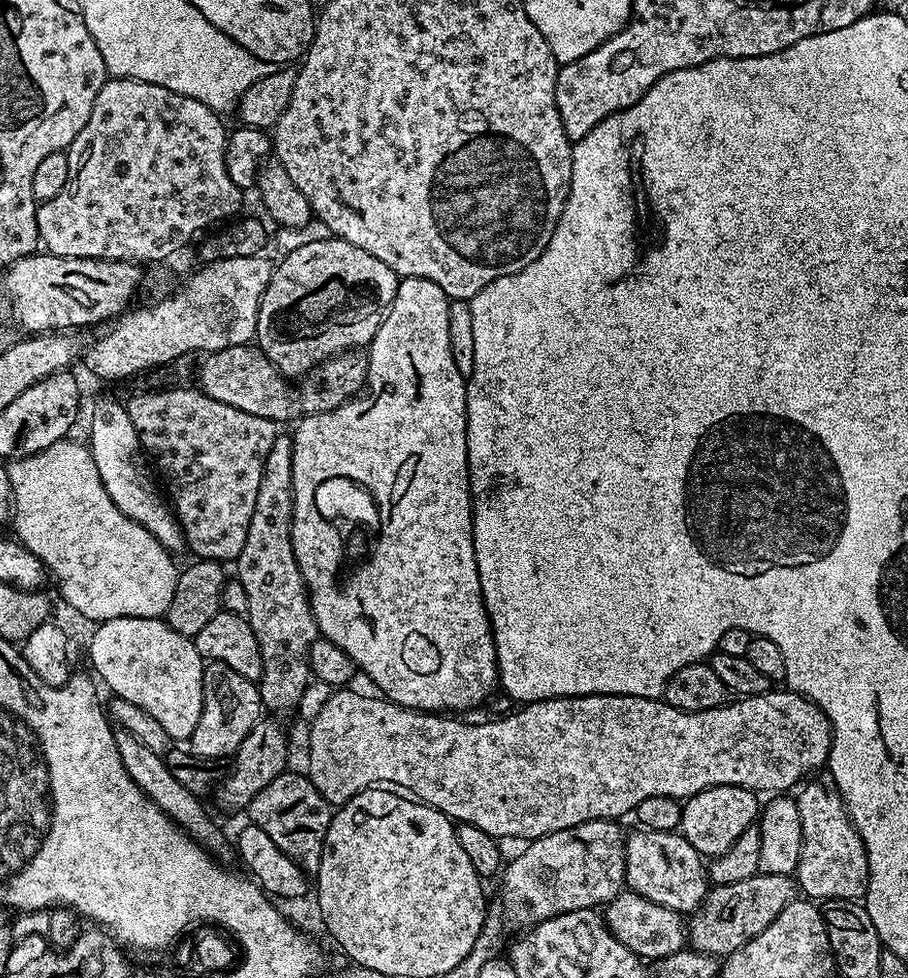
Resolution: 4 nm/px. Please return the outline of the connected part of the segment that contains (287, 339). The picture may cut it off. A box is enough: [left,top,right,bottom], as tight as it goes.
[255,239,398,378]

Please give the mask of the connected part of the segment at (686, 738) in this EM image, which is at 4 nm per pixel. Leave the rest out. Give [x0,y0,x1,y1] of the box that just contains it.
[306,690,832,842]

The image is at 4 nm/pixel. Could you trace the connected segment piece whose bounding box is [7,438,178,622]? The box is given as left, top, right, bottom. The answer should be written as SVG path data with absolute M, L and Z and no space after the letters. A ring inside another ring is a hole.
M65 438L54 442L54 446L50 446L46 450L36 453L35 456L25 456L22 460L13 460L7 465L8 477L10 478L10 486L12 487L12 502L14 505L14 520L16 516L16 532L15 539L26 545L33 554L41 560L45 569L54 579L60 583L60 596L77 612L80 616L85 616L91 622L103 622L113 620L114 618L126 618L133 616L134 618L157 618L163 617L167 613L170 606L170 598L174 598L174 586L176 585L176 577L178 575L178 567L174 561L173 553L167 552L159 542L154 538L154 534L150 534L150 530L143 528L138 522L134 522L134 518L130 518L126 514L122 514L122 510L118 510L118 506L114 506L114 502L110 498L110 494L106 494L106 486L102 486L102 478L98 474L98 466L94 466L94 458L92 457L91 447L87 443L72 440L73 438Z

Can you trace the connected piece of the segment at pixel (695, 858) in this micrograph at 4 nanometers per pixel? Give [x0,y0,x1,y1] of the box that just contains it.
[624,830,710,914]

